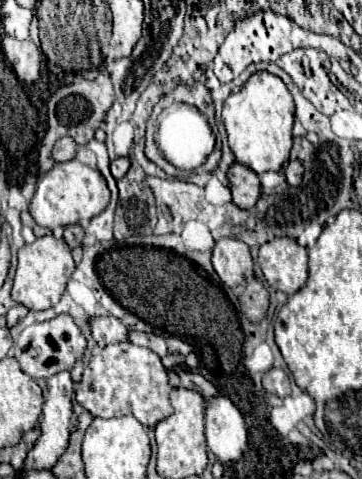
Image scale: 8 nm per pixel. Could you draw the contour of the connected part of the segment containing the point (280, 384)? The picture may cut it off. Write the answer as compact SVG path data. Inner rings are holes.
M281 369L267 373L267 375L265 375L265 379L263 379L263 385L265 385L267 393L275 393L275 395L279 395L279 397L289 395L289 383L287 383L287 375L285 375Z

